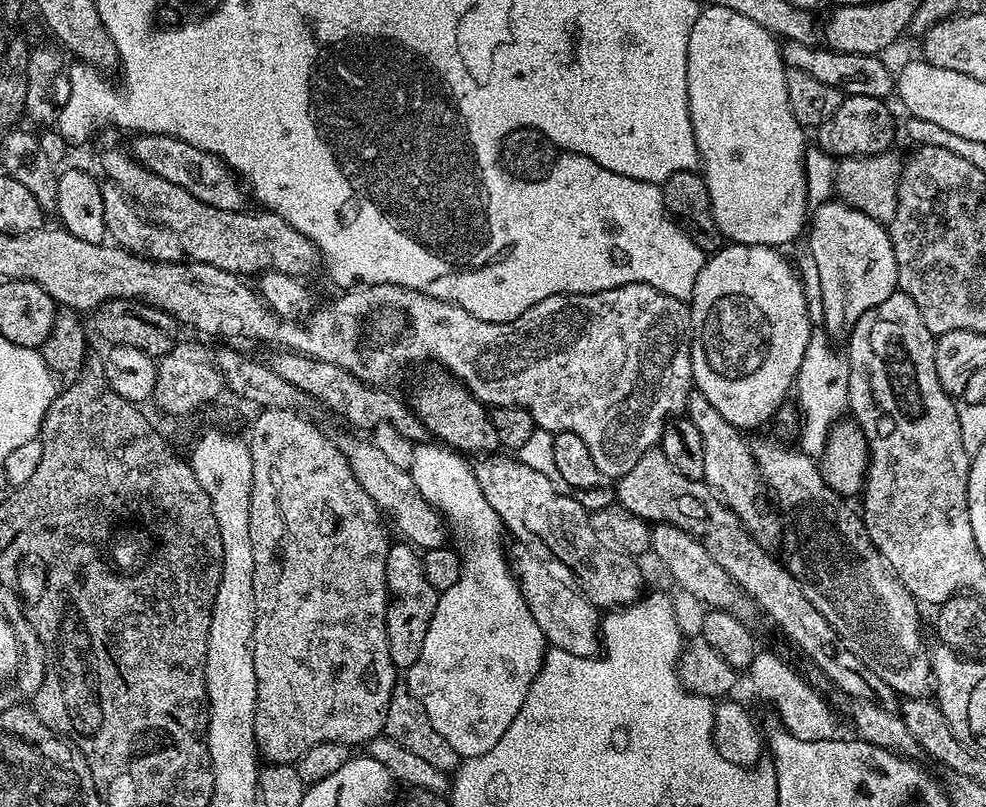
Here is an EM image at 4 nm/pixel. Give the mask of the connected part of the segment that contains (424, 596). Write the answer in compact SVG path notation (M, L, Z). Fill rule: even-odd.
M407 542L393 543L386 554L386 582L388 583L388 613L386 614L386 634L390 642L390 658L394 662L394 666L398 670L406 670L410 666L414 666L414 662L418 662L418 654L422 654L422 642L426 642L426 630L430 630L430 618L434 618L434 610L436 609L437 592L434 586L430 586L430 582L426 582L426 570L424 569L424 557L413 545Z

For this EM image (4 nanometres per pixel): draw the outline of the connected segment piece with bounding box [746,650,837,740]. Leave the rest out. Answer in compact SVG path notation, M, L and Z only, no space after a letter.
M757 651L754 662L746 670L752 679L756 692L764 700L769 700L778 713L778 720L794 738L799 740L826 740L837 735L836 716L832 708L783 660L772 652Z

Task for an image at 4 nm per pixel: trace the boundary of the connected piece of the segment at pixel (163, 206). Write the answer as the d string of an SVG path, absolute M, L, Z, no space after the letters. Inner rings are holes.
M120 148L106 149L100 156L100 164L108 175L105 177L121 188L141 213L147 214L155 223L166 226L174 230L174 234L178 234L178 242L182 242L184 255L189 261L218 266L218 270L237 274L273 271L301 278L308 278L308 275L322 264L322 257L314 246L314 242L310 242L306 234L294 230L294 226L290 226L290 222L283 220L279 212L267 210L235 212L234 210L218 210L218 206L206 206L206 202L198 202L194 194L186 194L182 186L174 186L174 182L166 182L166 178L158 178L158 174L146 170L146 166L139 164L125 149L124 152Z

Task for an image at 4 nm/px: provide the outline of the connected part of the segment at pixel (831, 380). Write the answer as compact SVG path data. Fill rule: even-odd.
M801 250L794 256L800 279L804 281L804 293L808 303L808 316L813 327L810 342L806 342L806 354L802 358L802 366L796 375L794 385L795 407L798 409L798 443L799 451L819 458L826 450L826 442L832 427L845 415L848 408L848 361L832 349L833 337L824 329L822 314L822 286L818 282L818 266L814 266L814 254Z

